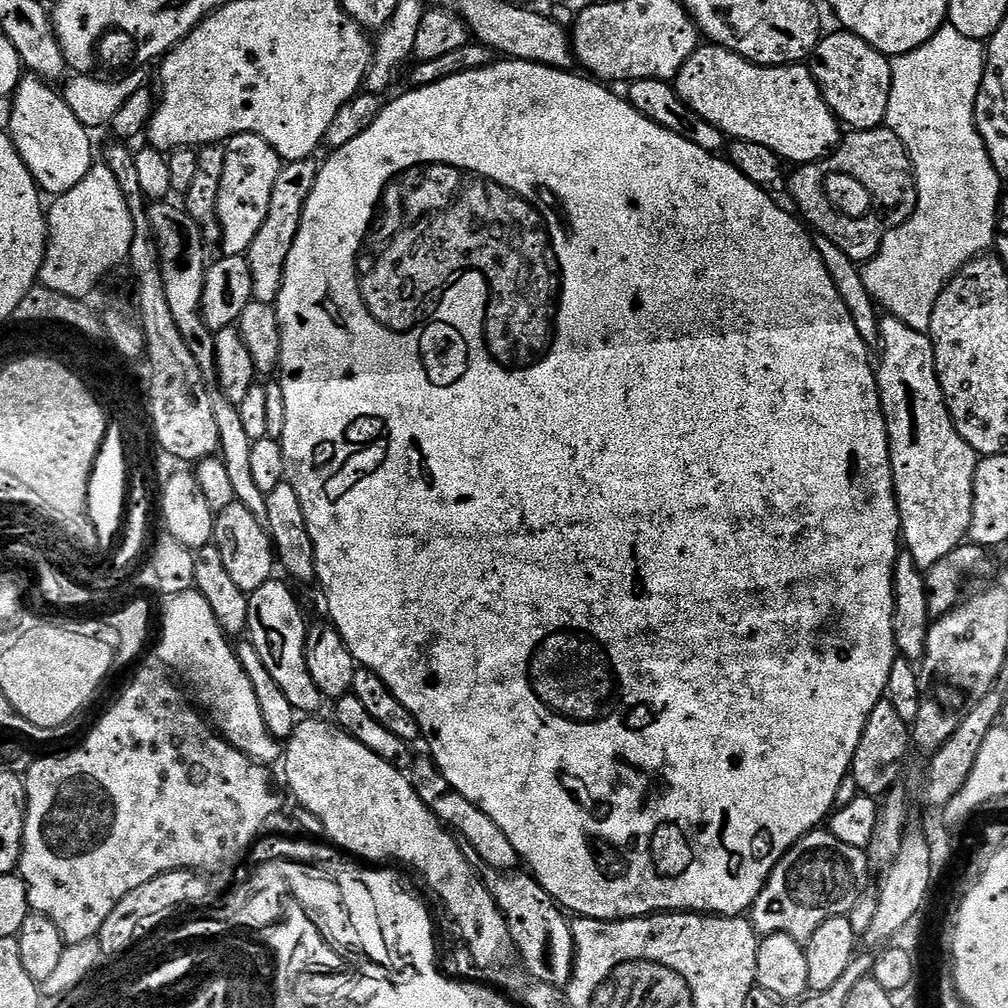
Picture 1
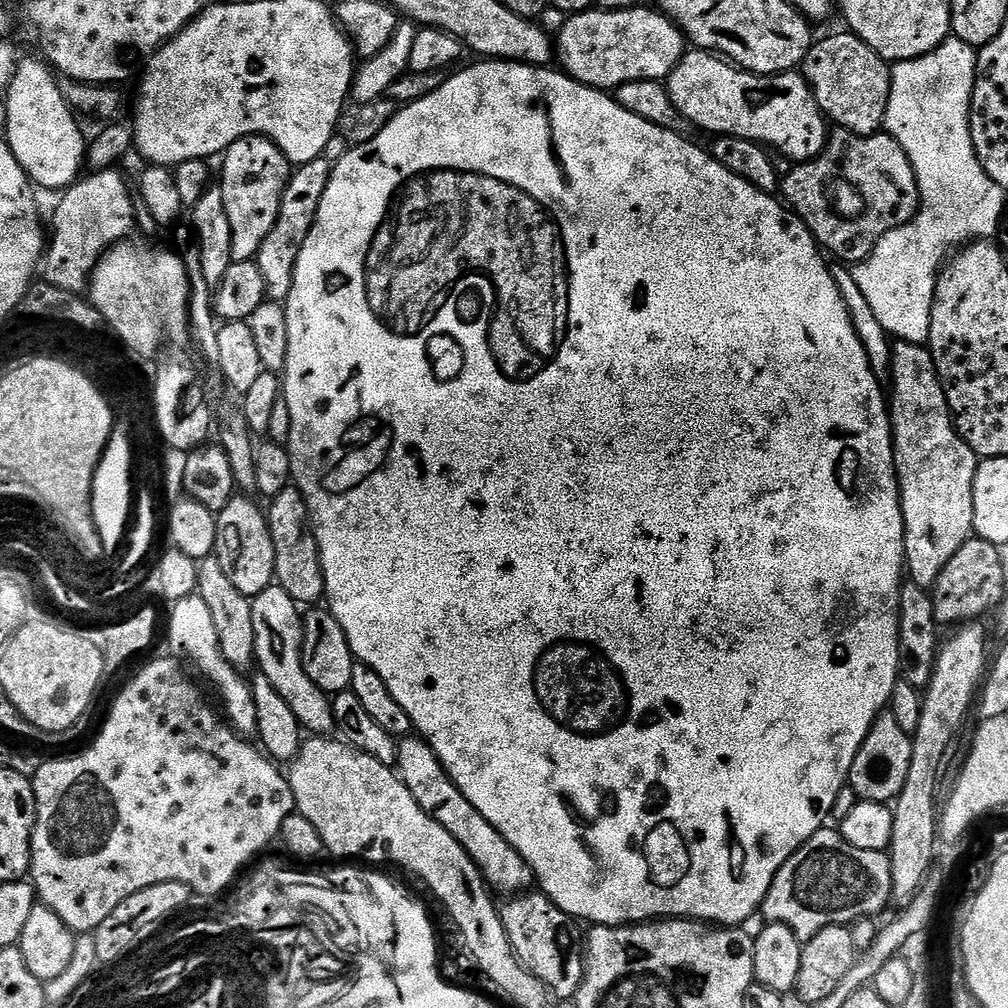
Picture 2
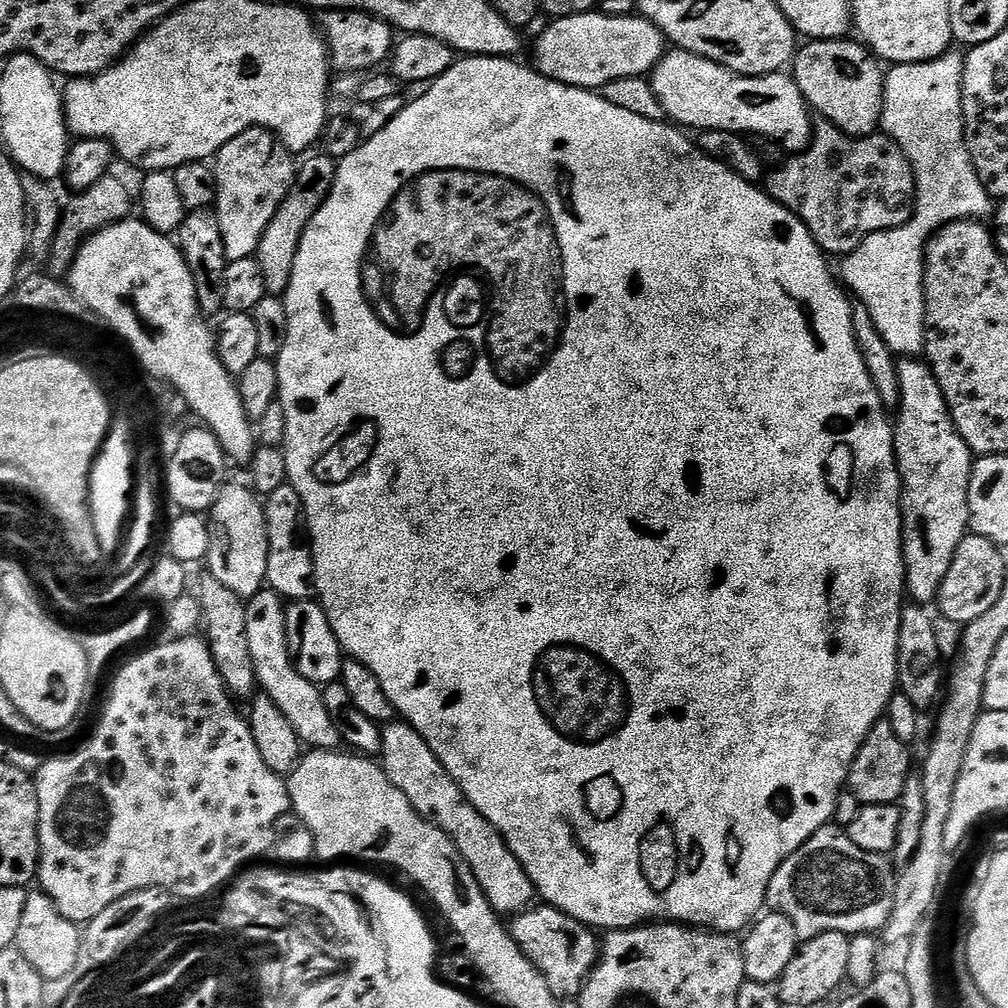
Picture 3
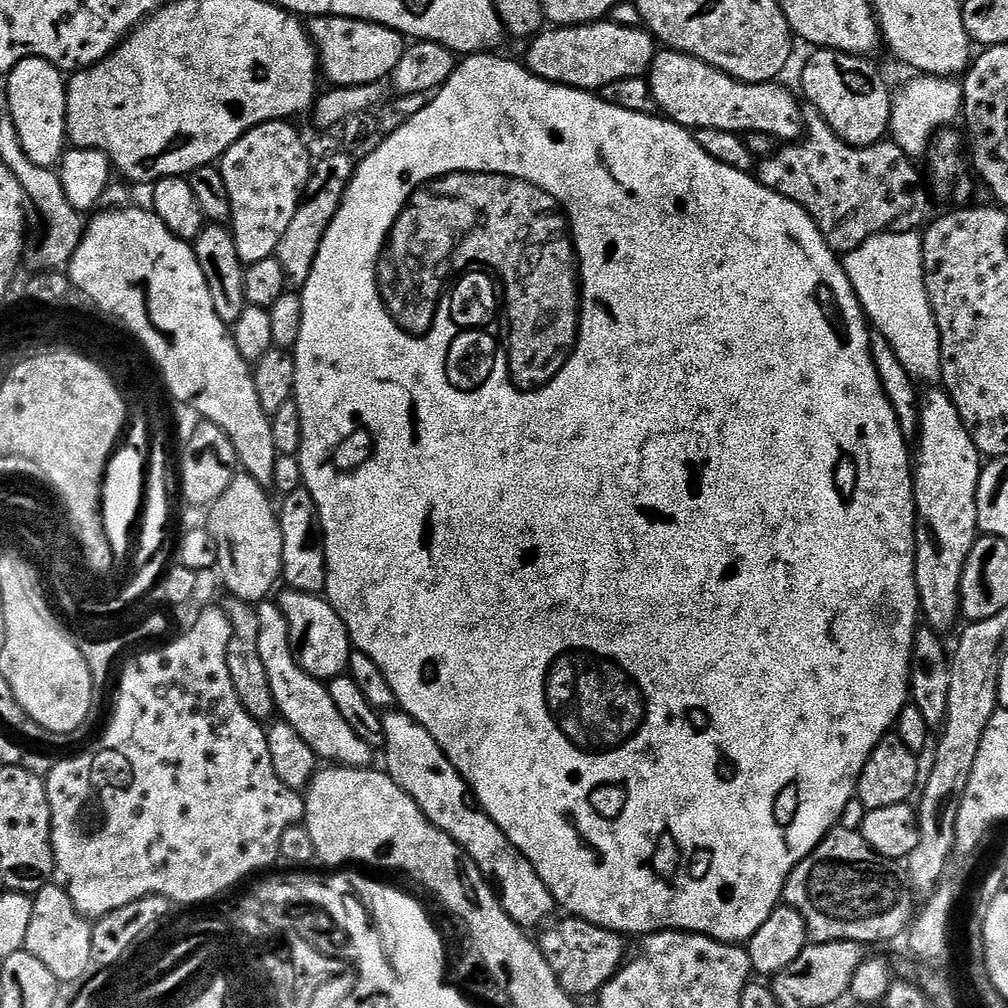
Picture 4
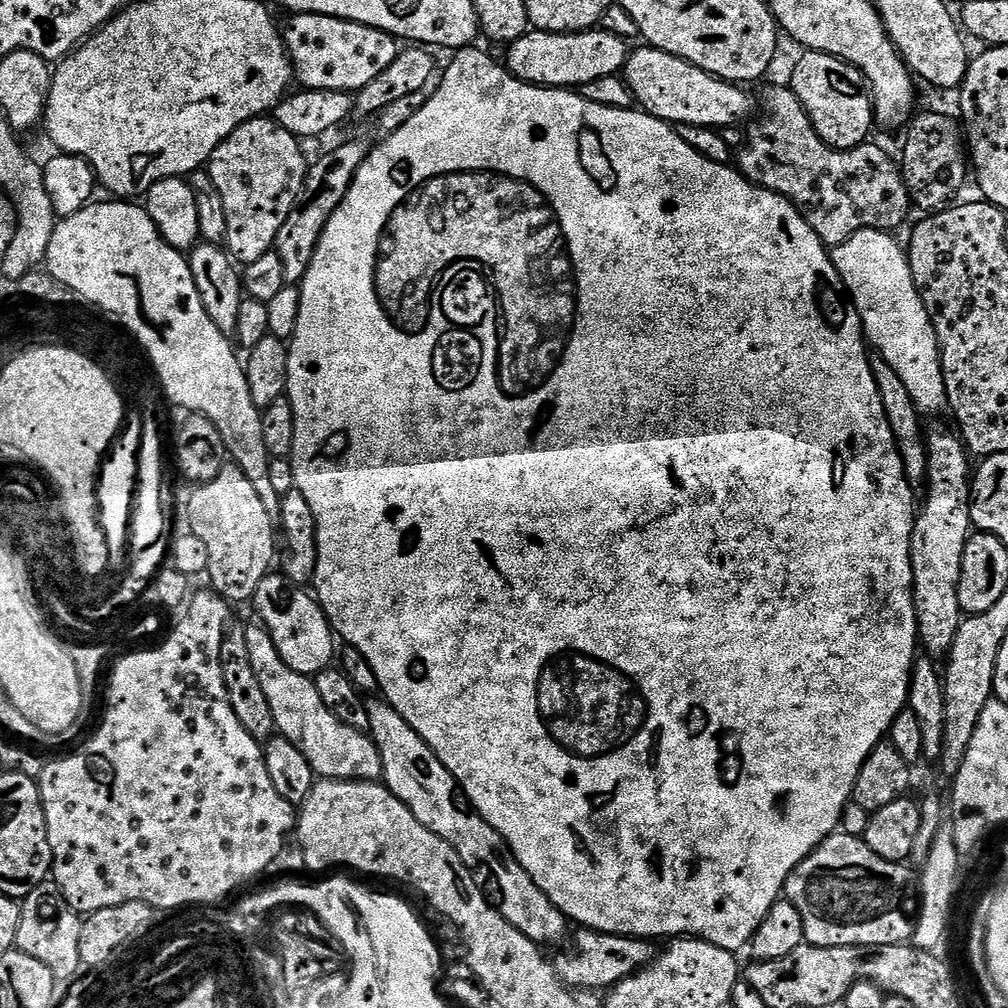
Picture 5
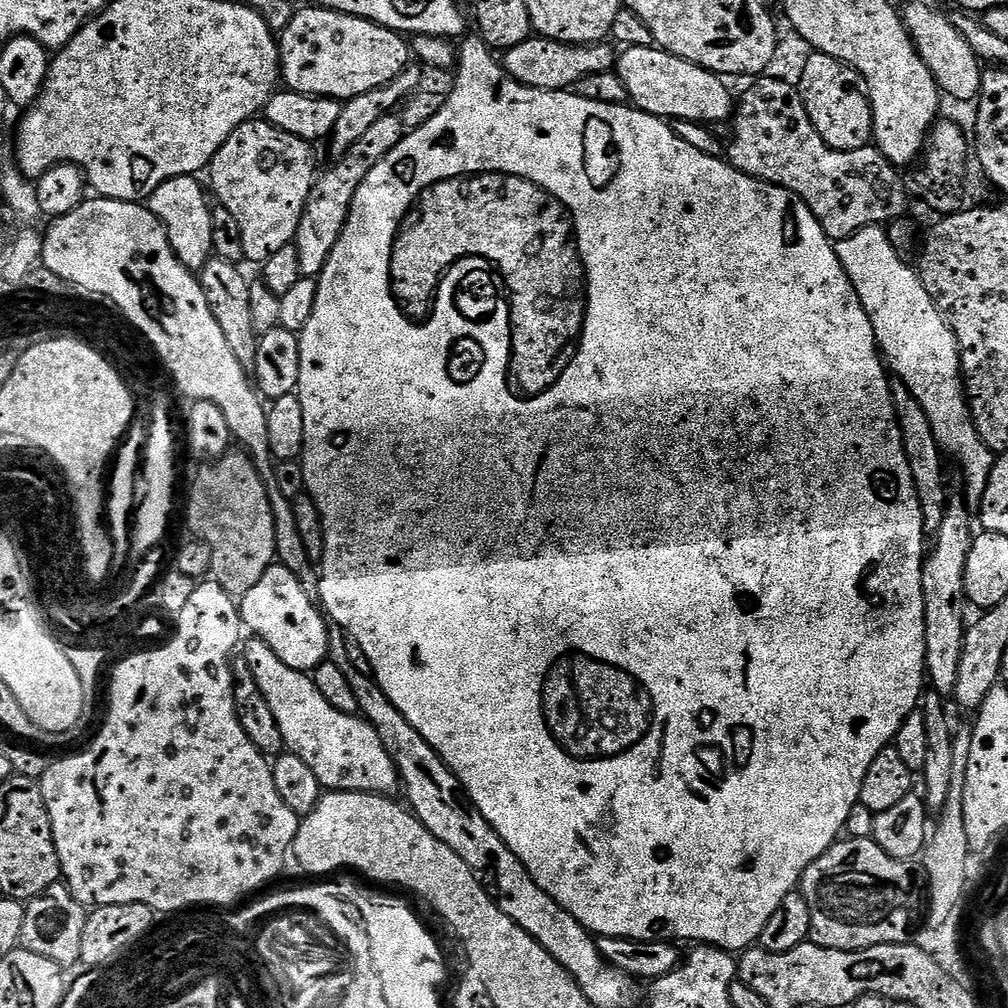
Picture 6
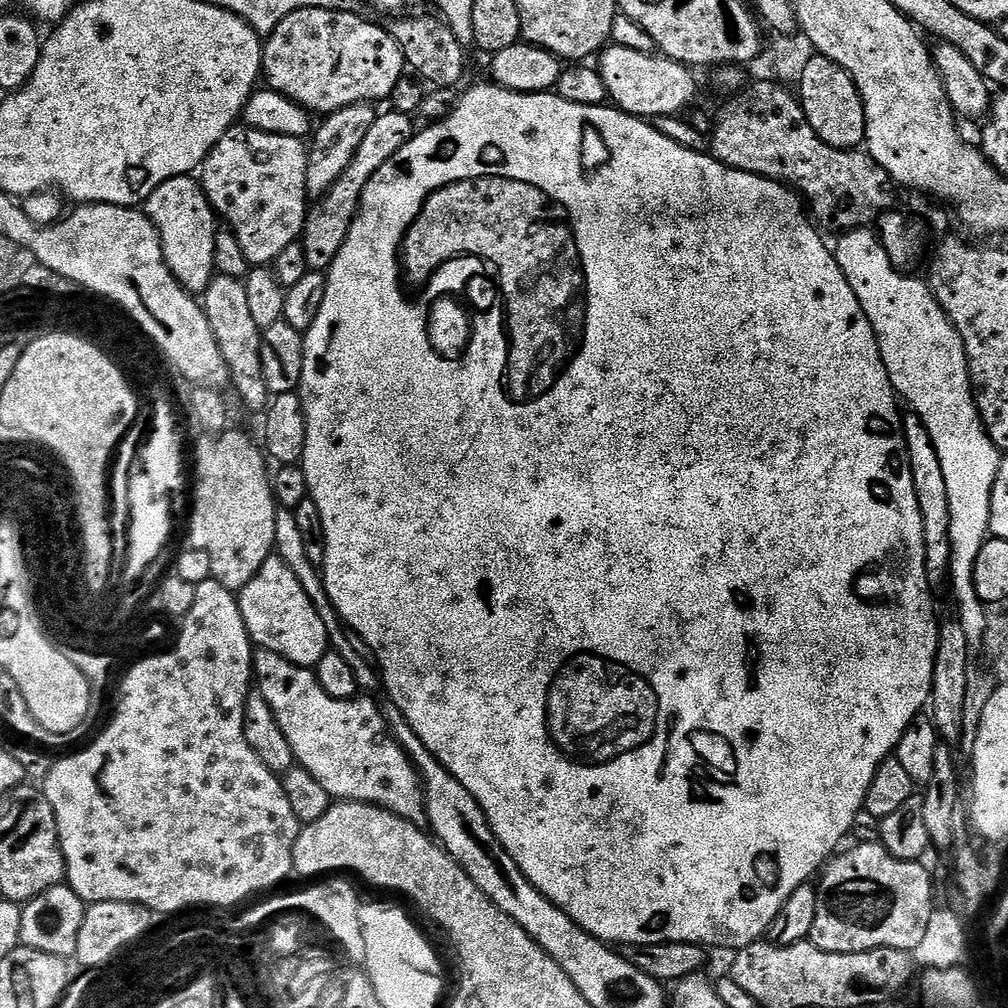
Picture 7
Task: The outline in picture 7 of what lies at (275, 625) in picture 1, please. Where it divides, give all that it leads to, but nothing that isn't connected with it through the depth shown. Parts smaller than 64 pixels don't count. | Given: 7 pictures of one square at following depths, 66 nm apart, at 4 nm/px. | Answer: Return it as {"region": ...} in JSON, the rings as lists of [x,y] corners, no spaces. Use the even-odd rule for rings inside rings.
{"region":[[[263,650],[257,651],[254,656],[254,684],[258,695],[266,698],[270,710],[274,710],[274,718],[278,718],[282,734],[286,734],[286,742],[290,742],[290,750],[294,750],[297,765],[310,770],[310,774],[314,774],[315,780],[324,787],[326,794],[332,796],[333,801],[377,804],[409,822],[425,819],[424,789],[420,783],[420,774],[392,735],[385,713],[376,709],[374,701],[330,698],[330,694],[326,694],[326,690],[322,690],[316,681],[313,669],[300,668],[278,654]]]}

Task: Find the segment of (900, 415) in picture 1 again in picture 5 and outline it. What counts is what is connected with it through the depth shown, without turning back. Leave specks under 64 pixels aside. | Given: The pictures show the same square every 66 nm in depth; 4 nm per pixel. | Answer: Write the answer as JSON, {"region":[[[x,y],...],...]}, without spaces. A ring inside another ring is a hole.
{"region":[[[929,431],[926,443],[928,497],[922,500],[912,535],[912,597],[916,600],[916,626],[923,651],[933,658],[944,658],[962,621],[958,586],[966,542],[974,528],[970,468],[968,472],[970,456],[956,434]]]}

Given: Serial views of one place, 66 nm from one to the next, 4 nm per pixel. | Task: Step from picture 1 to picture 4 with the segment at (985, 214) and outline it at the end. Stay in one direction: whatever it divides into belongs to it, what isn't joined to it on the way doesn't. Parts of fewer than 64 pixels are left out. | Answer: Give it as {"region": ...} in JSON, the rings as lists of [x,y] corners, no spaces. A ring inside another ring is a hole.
{"region":[[[943,76],[915,77],[899,93],[892,97],[892,123],[890,125],[891,139],[907,156],[920,158],[927,153],[933,136],[941,129],[947,129],[952,119],[962,112],[962,88],[955,79]],[[919,231],[881,232],[847,253],[842,263],[867,323],[883,336],[908,375],[916,382],[936,382],[940,380],[940,335],[924,289],[923,249]]]}

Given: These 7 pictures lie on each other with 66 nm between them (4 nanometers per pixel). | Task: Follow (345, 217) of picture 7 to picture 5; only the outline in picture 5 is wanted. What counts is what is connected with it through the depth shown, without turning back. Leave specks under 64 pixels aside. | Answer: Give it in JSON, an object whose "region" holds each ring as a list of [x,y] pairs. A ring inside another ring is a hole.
{"region":[[[352,140],[349,144],[338,145],[333,152],[326,153],[317,164],[315,161],[309,167],[304,188],[300,191],[300,199],[297,200],[290,218],[286,218],[274,245],[275,251],[279,252],[282,258],[285,281],[303,281],[325,226],[330,222],[334,210],[338,210],[338,206],[346,198],[352,179],[355,178],[369,151],[369,145],[364,145],[360,140]]]}

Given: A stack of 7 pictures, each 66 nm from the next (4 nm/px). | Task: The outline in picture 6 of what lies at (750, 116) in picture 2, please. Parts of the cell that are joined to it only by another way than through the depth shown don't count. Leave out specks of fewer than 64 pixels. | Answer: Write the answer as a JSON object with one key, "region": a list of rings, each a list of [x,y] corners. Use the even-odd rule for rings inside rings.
{"region":[[[655,46],[625,47],[621,52],[624,53],[621,56],[619,53],[614,71],[628,95],[628,100],[640,111],[648,112],[652,116],[671,118],[673,121],[727,121],[731,117],[734,111],[734,96],[732,100],[727,86],[724,85],[727,83],[717,73],[707,72],[706,69]]]}

